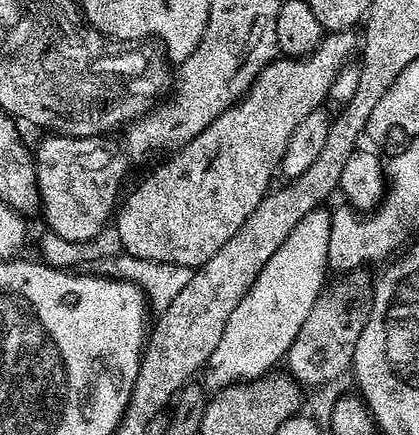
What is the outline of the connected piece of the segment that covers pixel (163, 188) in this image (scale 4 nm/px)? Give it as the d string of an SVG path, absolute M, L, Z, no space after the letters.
M353 30L329 32L322 37L320 46L309 57L286 58L281 56L270 62L268 66L265 66L260 76L253 81L253 86L240 102L224 110L211 124L207 124L207 128L203 128L203 132L199 132L199 136L192 138L186 146L182 146L180 150L170 153L166 157L169 159L162 166L157 166L150 172L149 179L146 182L139 183L129 195L126 193L115 216L115 225L119 232L122 251L130 259L138 262L171 262L177 268L196 268L211 260L215 256L215 252L219 252L219 248L223 248L223 244L227 244L227 240L231 240L231 236L235 236L235 232L239 232L239 228L243 228L243 220L247 220L247 216L251 216L251 212L255 212L255 208L259 208L259 200L263 200L265 195L269 193L271 189L269 181L272 180L273 174L275 178L275 175L278 173L283 160L283 152L287 152L287 144L289 143L291 132L295 132L295 128L308 114L322 109L326 105L325 102L329 98L329 89L335 84L335 76L341 70L346 69L348 62L345 61L352 54L354 57L358 53L359 38L358 35L357 38L355 35L356 33Z

